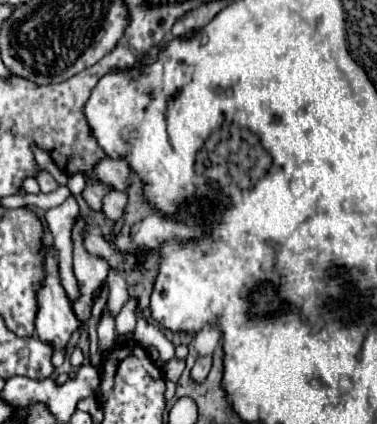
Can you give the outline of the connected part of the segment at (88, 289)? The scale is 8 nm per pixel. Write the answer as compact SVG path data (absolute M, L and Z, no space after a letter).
M80 220L74 230L72 230L72 240L74 240L74 276L78 280L78 290L80 296L72 302L74 314L78 316L80 322L86 322L90 318L92 306L94 306L94 296L102 288L108 276L108 262L96 256L90 256L82 248L82 232L84 232L84 220Z

